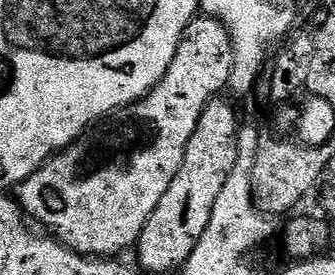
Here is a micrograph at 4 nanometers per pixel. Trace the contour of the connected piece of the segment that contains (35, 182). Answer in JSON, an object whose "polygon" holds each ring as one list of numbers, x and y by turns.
{"polygon":[[208,16,194,18,192,24,185,29,175,60,171,60,171,68,167,68,163,80,159,80,157,87,146,98,132,102,130,106,124,106,122,110,113,111,108,118,96,123,95,128,75,139,66,150,60,150,48,162,44,162,26,182,22,182,20,186,16,187,16,201,20,202,22,210,34,223,42,222,43,225,49,226,45,227,48,233,58,242,62,242,68,250,74,250,76,254,88,254,95,258,113,258,121,256,128,246,129,249,136,247,147,220,151,220,151,212,155,212,155,208,159,208,159,200,163,200,167,188,171,188,171,180,175,180,175,176,183,164,183,152,187,152,187,140,191,140,191,132,195,132,195,124,199,124,199,116,203,116,203,108,207,108,207,104,228,87,232,71,233,49,228,28,219,20]]}

